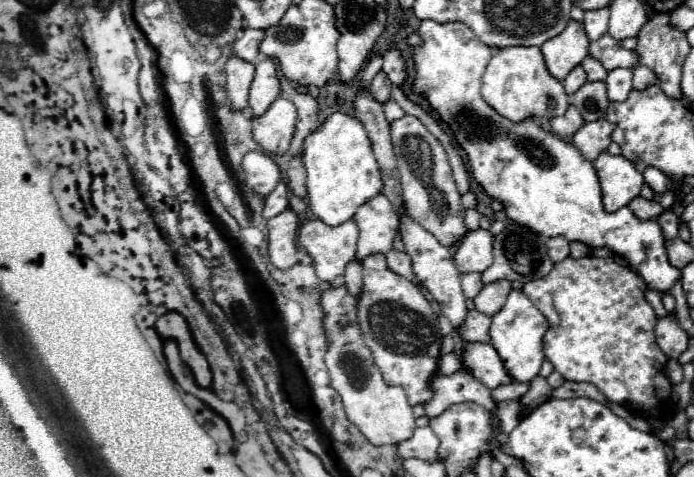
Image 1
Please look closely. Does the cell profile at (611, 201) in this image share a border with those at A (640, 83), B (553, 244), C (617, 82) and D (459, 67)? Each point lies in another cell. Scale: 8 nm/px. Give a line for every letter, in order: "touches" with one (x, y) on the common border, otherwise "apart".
A: apart
B: apart
C: apart
D: touches (601, 193)

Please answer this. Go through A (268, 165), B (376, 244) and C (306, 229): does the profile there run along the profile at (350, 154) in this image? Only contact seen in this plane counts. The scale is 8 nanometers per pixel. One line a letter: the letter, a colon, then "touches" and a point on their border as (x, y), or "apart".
A: apart
B: touches (365, 203)
C: touches (334, 225)

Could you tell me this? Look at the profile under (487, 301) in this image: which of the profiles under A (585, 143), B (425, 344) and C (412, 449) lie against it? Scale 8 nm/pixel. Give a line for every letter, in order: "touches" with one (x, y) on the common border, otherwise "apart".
A: apart
B: apart
C: apart

